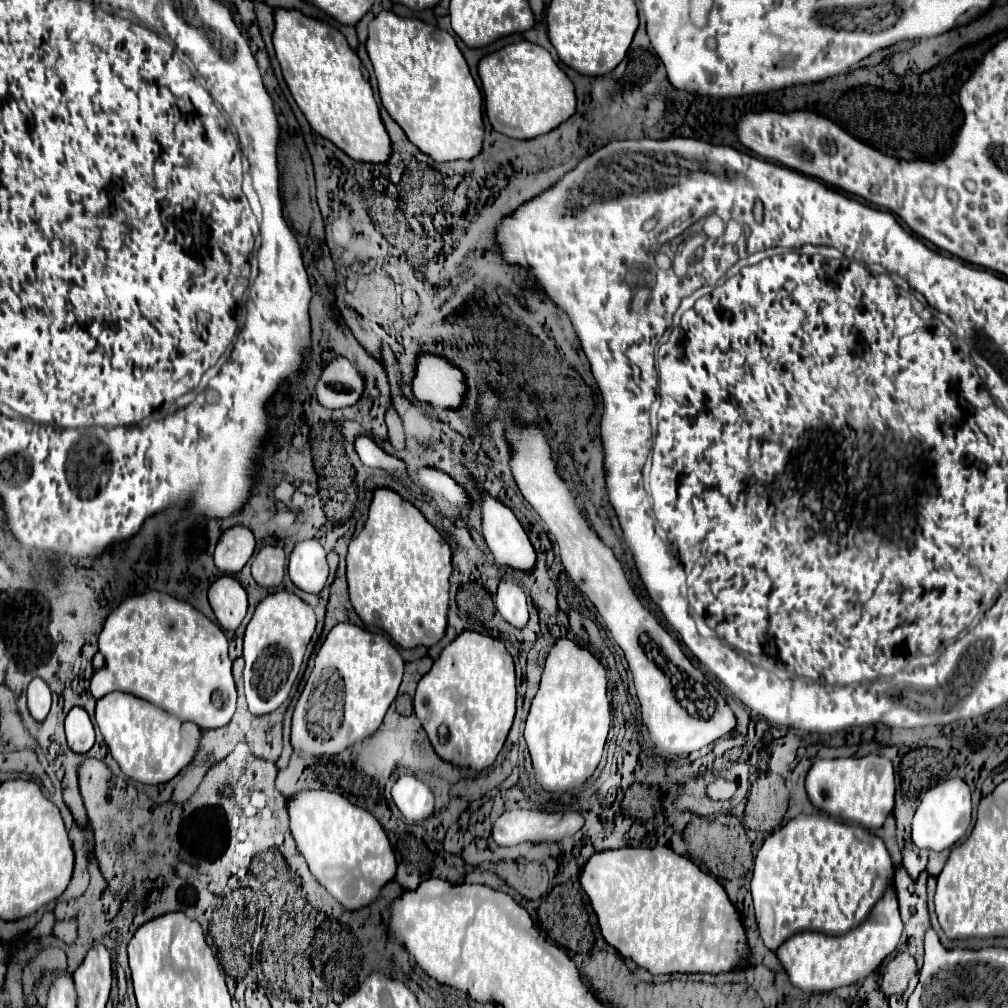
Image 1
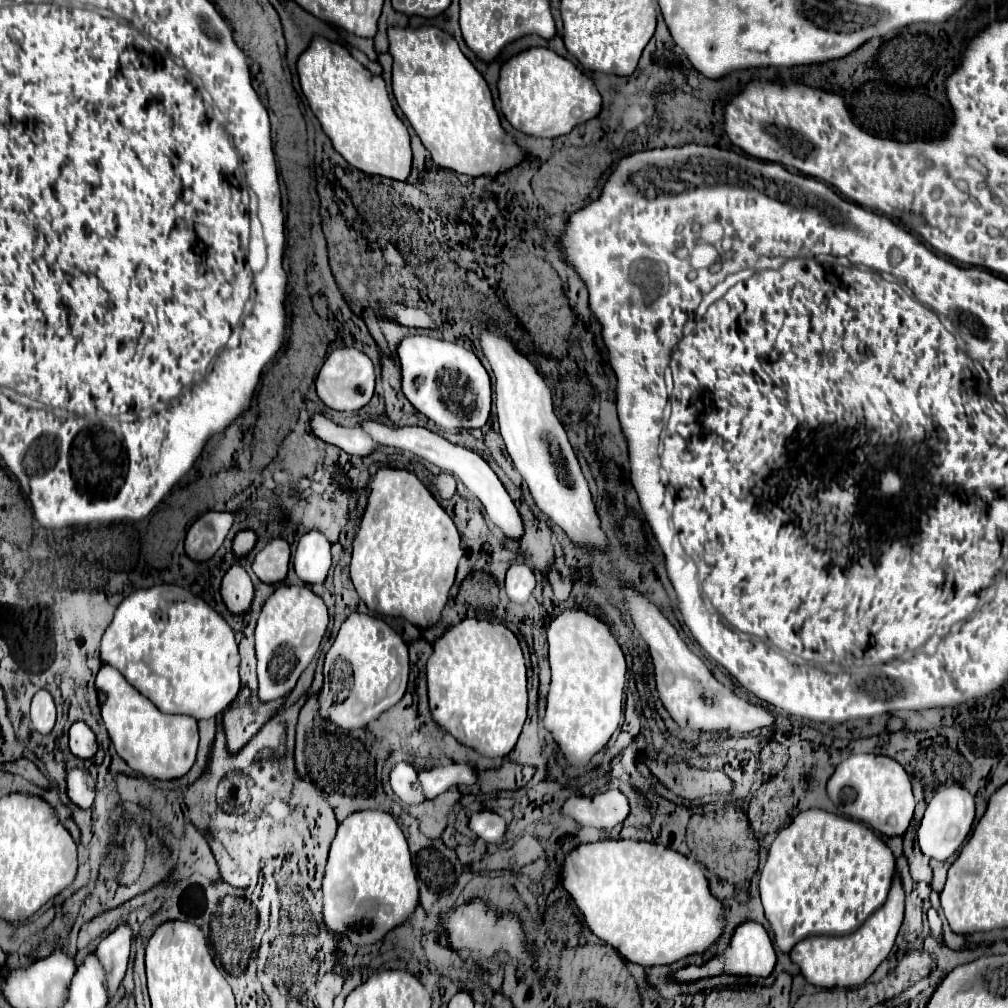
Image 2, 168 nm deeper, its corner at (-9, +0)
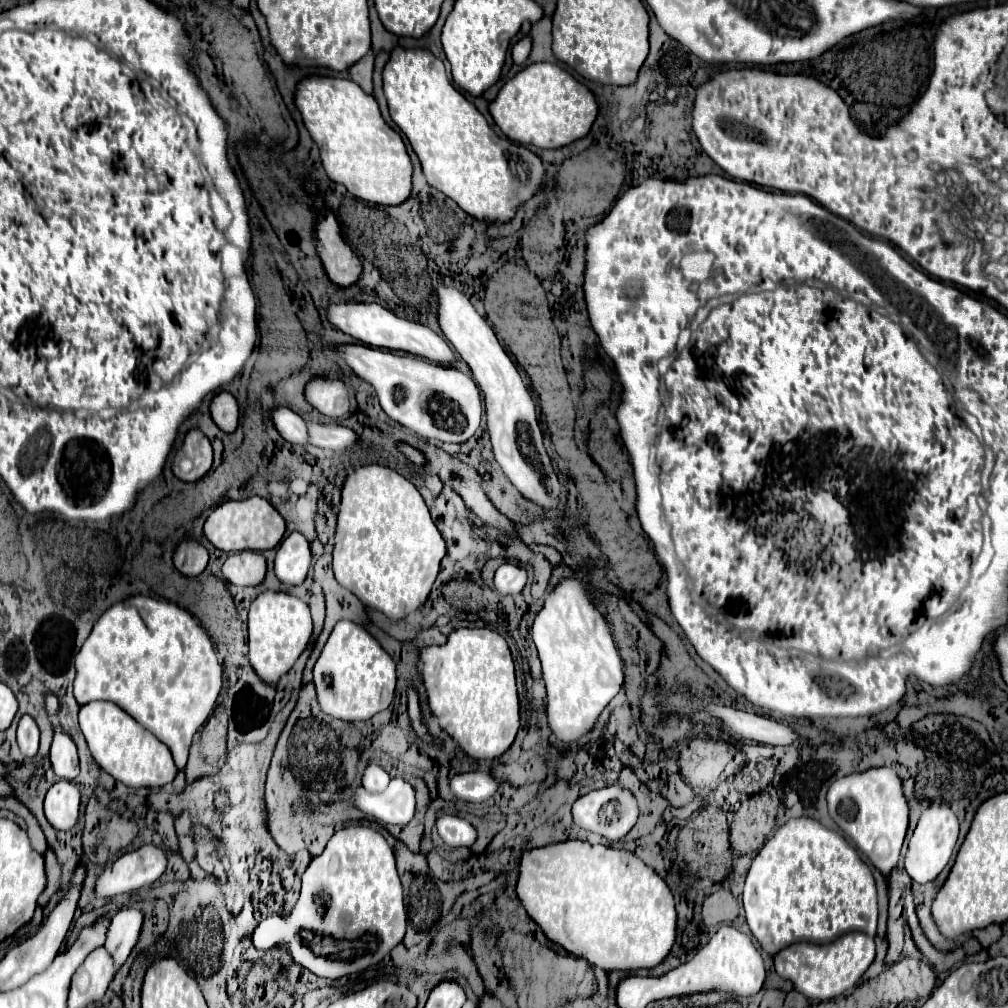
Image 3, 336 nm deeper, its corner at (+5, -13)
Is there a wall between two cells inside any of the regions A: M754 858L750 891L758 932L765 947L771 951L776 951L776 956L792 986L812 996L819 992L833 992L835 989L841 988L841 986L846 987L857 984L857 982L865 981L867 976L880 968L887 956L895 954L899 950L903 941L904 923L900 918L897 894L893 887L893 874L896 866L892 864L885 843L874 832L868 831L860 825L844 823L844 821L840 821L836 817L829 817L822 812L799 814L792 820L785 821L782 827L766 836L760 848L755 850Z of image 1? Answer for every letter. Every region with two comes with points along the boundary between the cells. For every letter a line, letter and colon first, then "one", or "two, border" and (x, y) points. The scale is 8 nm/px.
A: two, border (892, 885), (867, 917), (845, 933), (833, 935), (804, 929), (789, 936), (776, 950)

